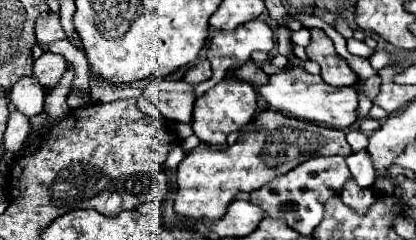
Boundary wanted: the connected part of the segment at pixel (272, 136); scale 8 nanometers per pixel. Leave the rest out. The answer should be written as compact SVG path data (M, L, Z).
M262 110L254 116L254 130L244 132L234 146L224 150L214 150L206 144L200 144L184 156L178 166L178 194L174 210L182 216L194 220L218 220L224 216L228 204L234 200L236 192L256 190L264 186L278 174L286 174L294 166L314 158L314 156L346 156L346 132L316 126L312 122L302 122L290 118L276 110Z

